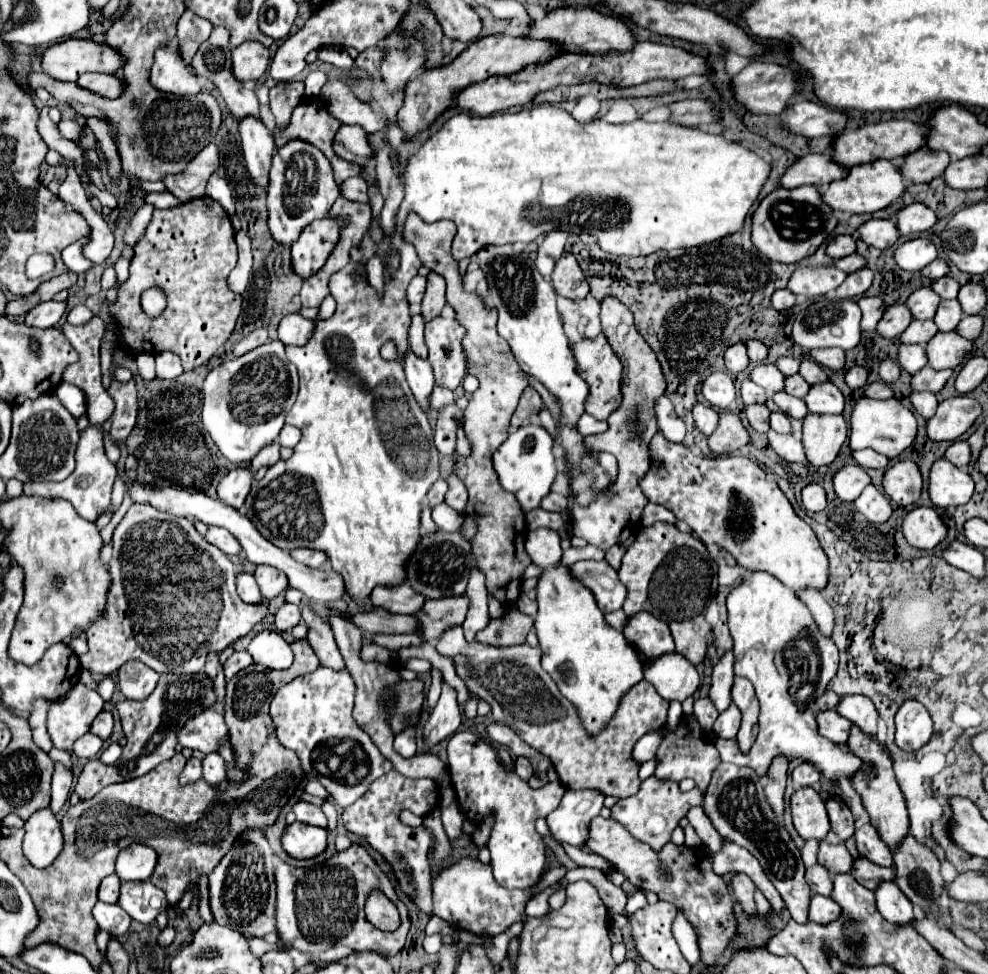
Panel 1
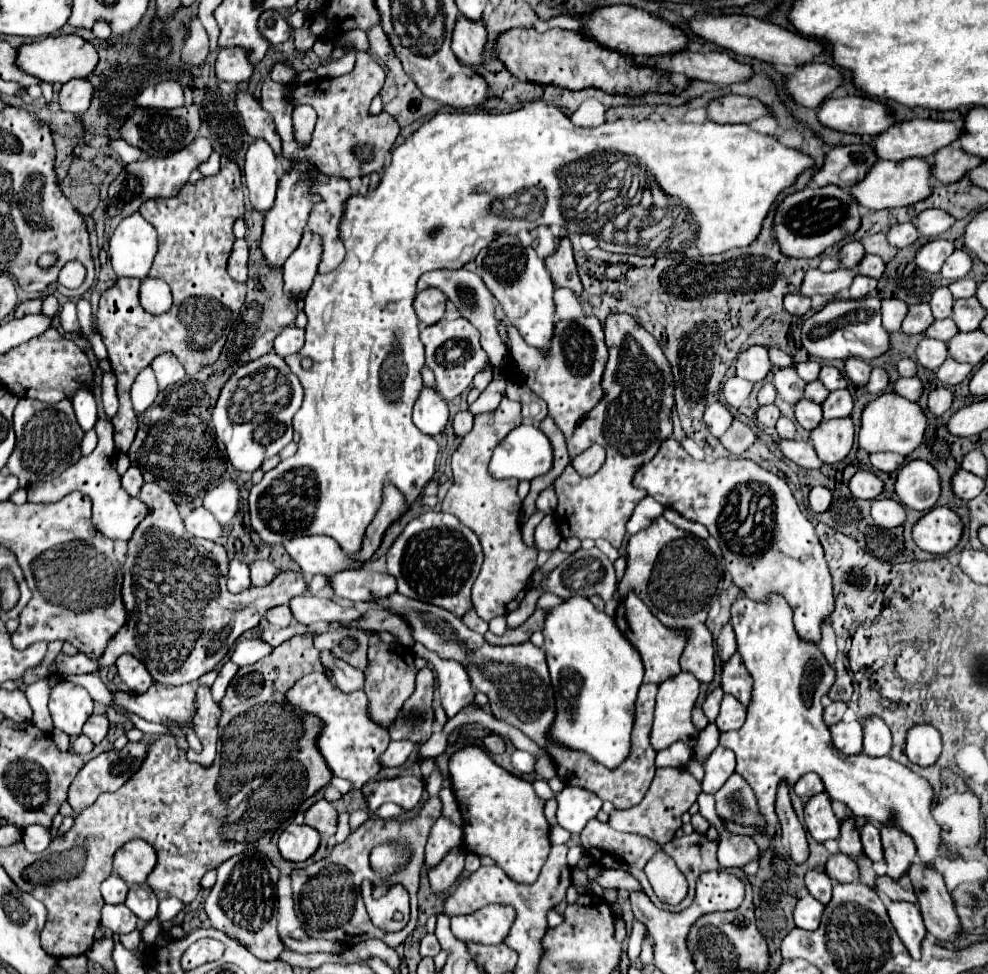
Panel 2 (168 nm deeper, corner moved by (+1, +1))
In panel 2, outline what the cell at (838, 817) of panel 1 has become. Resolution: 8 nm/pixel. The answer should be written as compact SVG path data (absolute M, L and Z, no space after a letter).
M845 818L841 822L841 834L839 834L839 850L851 858L863 852L861 840L859 840L859 830L851 818Z

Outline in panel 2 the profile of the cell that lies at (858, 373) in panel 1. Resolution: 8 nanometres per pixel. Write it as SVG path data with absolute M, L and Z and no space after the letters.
M873 368L871 374L869 374L869 380L865 384L865 390L877 396L877 394L883 394L887 390L887 386L889 386L887 372L883 368Z

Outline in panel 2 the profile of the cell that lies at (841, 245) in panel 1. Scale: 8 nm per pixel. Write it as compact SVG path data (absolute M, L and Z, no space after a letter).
M855 240L855 242L843 244L841 250L839 250L839 254L837 254L837 258L839 258L839 262L845 268L855 268L855 264L859 264L859 260L863 258L863 254L865 254L865 250L863 250L861 242Z

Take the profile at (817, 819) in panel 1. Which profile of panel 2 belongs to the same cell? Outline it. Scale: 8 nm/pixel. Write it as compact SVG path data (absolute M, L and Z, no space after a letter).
M825 792L815 794L805 802L805 826L817 842L839 836L839 820L831 810L831 800Z

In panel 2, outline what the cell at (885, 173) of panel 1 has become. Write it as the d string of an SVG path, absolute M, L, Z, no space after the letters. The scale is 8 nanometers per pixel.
M907 158L901 162L879 160L877 164L871 166L865 178L851 188L851 196L857 200L857 204L871 210L909 206L927 198L929 194L931 194L931 170L929 162L923 158Z

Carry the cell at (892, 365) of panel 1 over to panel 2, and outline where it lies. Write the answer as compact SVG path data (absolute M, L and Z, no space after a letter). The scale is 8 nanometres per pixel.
M903 358L903 360L897 364L897 372L899 372L903 378L911 378L911 376L915 376L915 372L917 372L917 364L915 364L911 358Z

